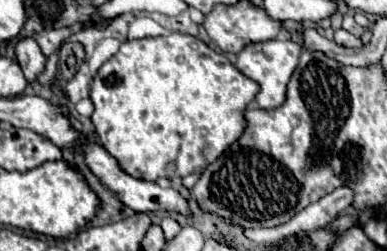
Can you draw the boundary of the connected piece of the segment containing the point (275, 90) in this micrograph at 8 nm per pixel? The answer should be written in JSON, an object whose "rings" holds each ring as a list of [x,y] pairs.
{"rings":[[[269,40],[269,42],[257,42],[257,44],[249,44],[245,46],[239,54],[237,54],[237,62],[235,66],[249,76],[251,80],[259,82],[261,92],[257,94],[257,104],[265,110],[273,110],[279,108],[285,102],[285,92],[287,92],[287,82],[293,74],[293,70],[299,64],[299,56],[301,56],[301,46],[293,40]]]}

